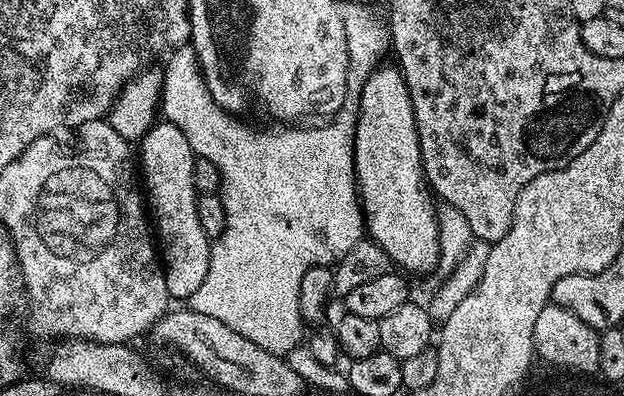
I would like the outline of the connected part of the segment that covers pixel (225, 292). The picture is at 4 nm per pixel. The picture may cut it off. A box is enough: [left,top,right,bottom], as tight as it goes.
[160,46,366,357]

